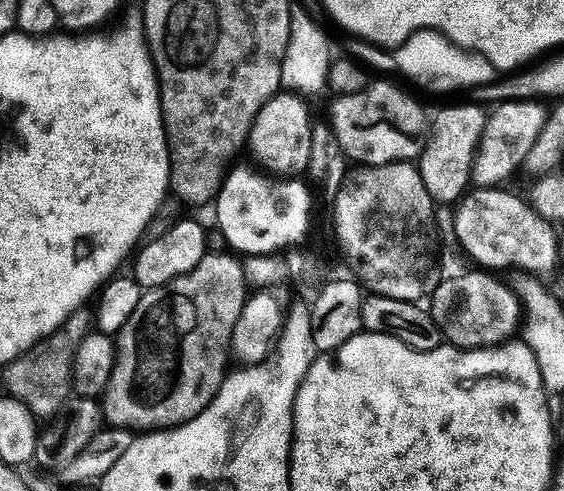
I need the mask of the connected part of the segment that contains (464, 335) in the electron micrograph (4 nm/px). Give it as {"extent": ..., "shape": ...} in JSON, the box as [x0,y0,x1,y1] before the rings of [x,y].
{"extent":[427,270,523,348],"shape":[[[473,270],[477,272],[461,272],[458,276],[446,275],[439,286],[431,293],[427,304],[428,311],[439,326],[442,337],[455,348],[494,348],[497,344],[506,343],[513,331],[523,324],[523,304],[517,296],[501,280],[496,280],[489,270]]]}

